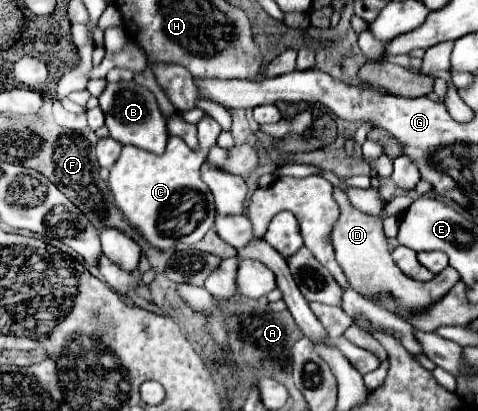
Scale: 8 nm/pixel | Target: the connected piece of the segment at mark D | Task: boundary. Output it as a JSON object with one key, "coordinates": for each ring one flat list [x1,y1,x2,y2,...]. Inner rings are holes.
{"coordinates":[[333,187,333,199,341,207,341,215,335,221,333,231,331,231,331,243,335,249,335,257,343,269,349,285,357,293,361,293,363,297,377,299,383,295,391,295,395,299,399,315,401,313,421,313,427,307,431,307,435,301,439,301,445,293,449,293,449,289,459,281,459,273,453,267,443,269,429,283,409,279,391,259,391,251,389,251,389,243,387,243,387,237,385,237,383,227,381,227,381,219,369,217,369,215,357,211,349,203,347,193,341,191,339,187]]}

